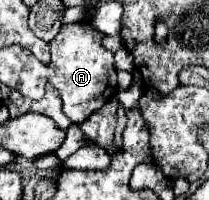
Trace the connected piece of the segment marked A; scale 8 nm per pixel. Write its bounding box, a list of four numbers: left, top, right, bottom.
[44,21,118,123]

